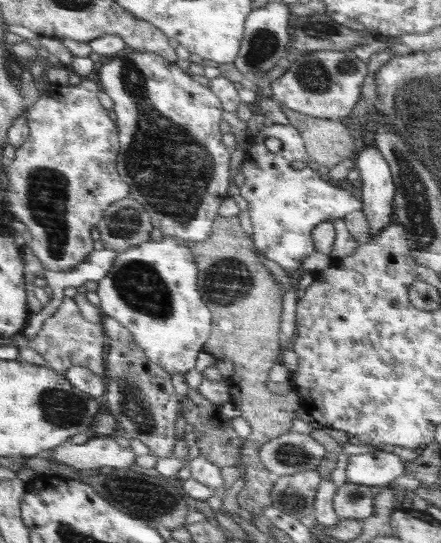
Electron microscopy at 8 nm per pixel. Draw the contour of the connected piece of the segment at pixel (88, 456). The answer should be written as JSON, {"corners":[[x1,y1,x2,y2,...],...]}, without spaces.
{"corners":[[104,410,95,422,94,433,84,444,62,444,57,446,51,454,55,464,67,464,81,472,90,473,102,468,111,466,113,468,130,467,136,460,134,451,130,448,123,448,115,439,109,435,116,426,114,415]]}

